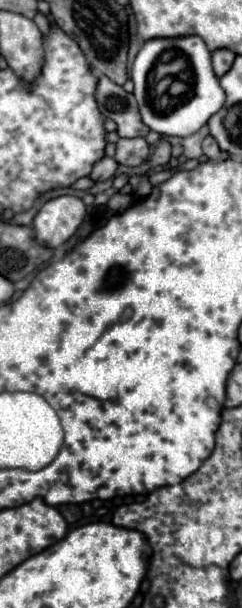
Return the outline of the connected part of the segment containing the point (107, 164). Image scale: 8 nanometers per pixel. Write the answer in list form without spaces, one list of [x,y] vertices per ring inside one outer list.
[[[104,157],[102,161],[96,163],[96,167],[92,169],[90,177],[94,181],[106,181],[106,179],[110,179],[110,177],[116,175],[116,169],[118,169],[118,163],[112,157]]]

